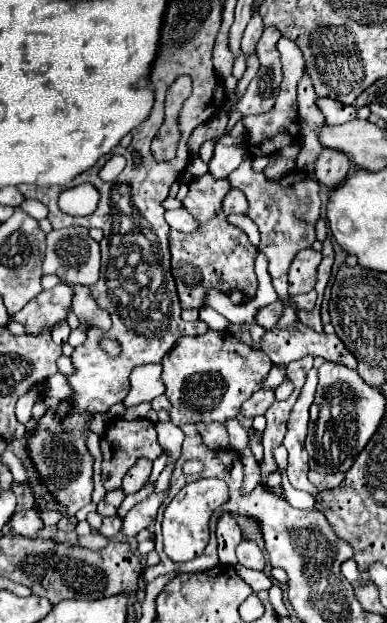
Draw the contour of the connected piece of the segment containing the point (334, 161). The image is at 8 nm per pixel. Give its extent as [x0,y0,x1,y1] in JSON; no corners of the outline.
[315,147,349,189]

